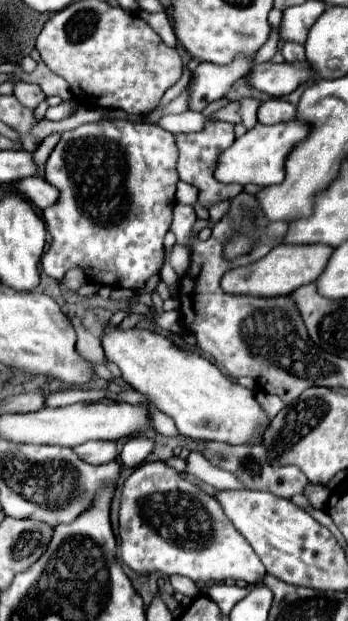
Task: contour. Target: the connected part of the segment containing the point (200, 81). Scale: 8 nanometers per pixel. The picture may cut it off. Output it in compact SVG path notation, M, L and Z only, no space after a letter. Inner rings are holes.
M239 53L239 57L233 59L229 65L211 65L211 63L199 63L197 71L193 73L193 87L191 87L191 99L189 109L201 111L207 107L207 103L213 103L221 99L231 85L241 79L249 67L253 65L255 55Z

